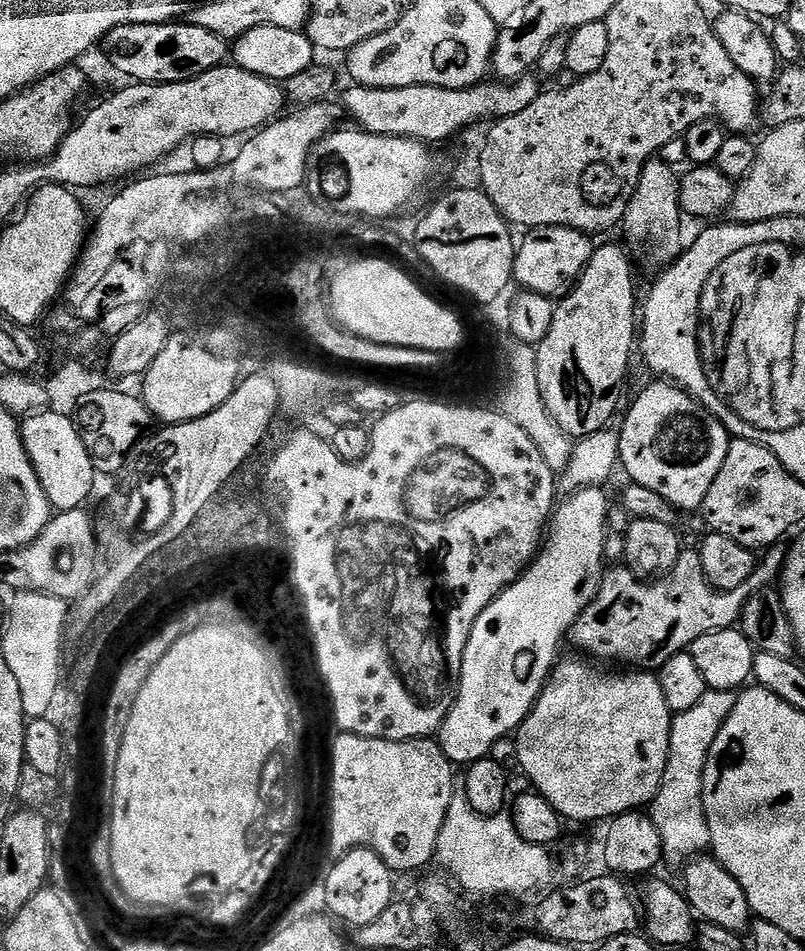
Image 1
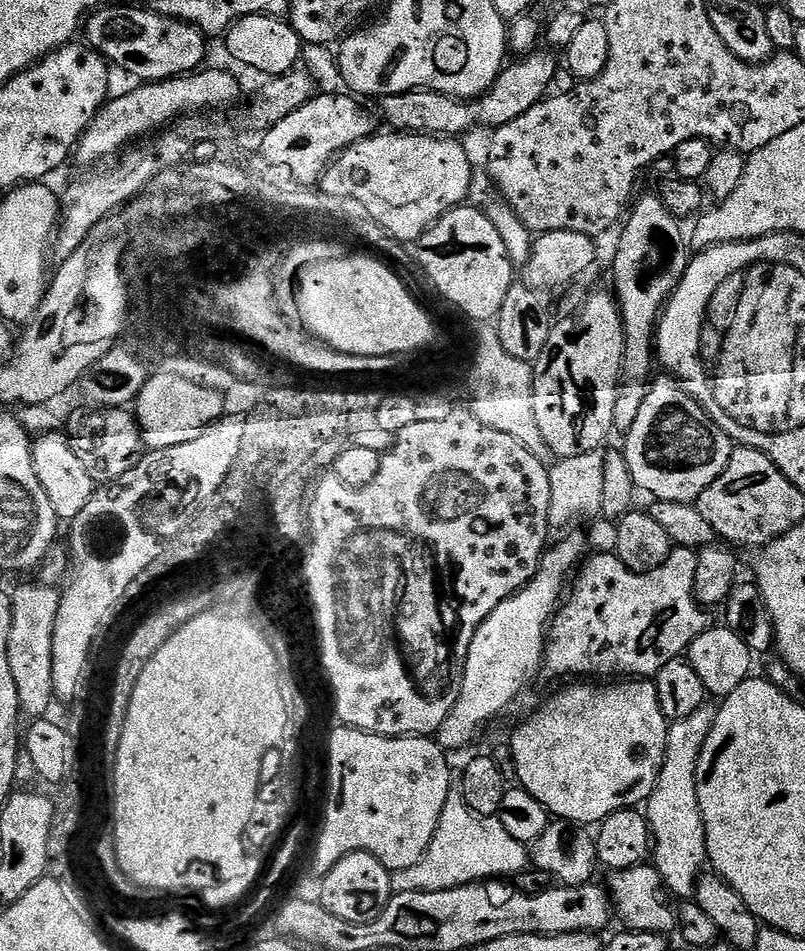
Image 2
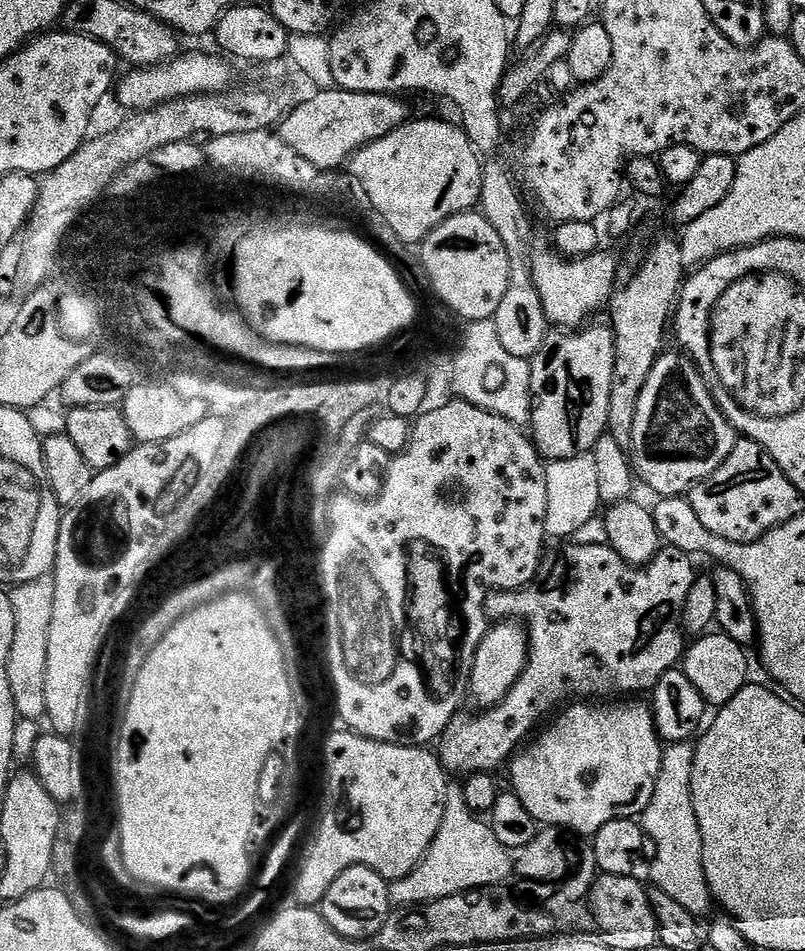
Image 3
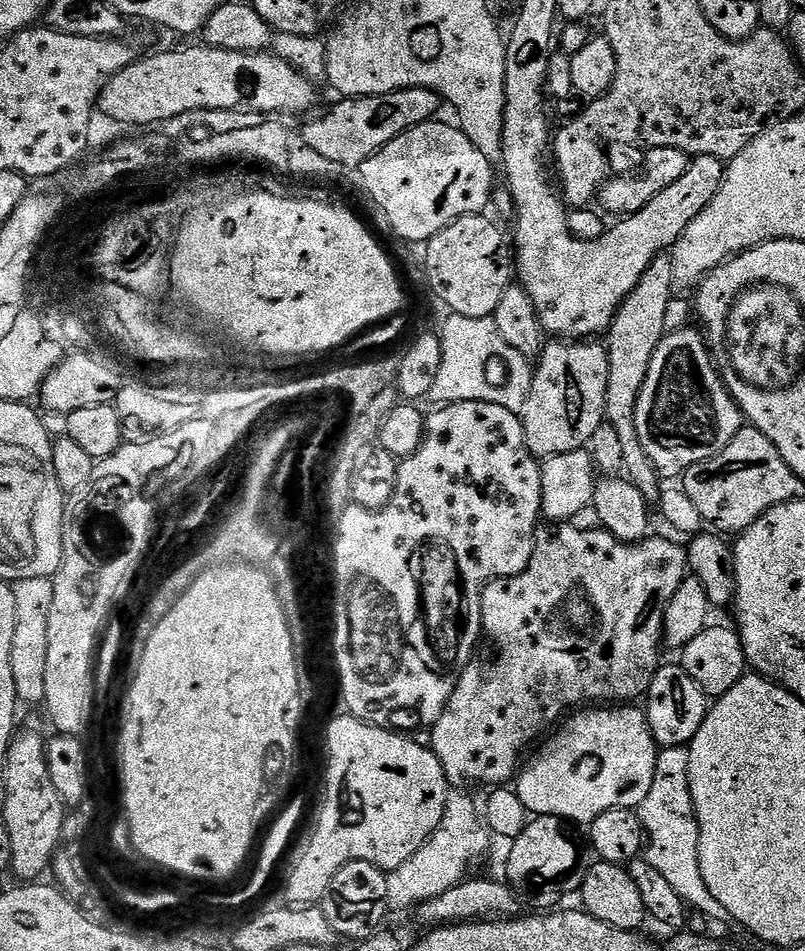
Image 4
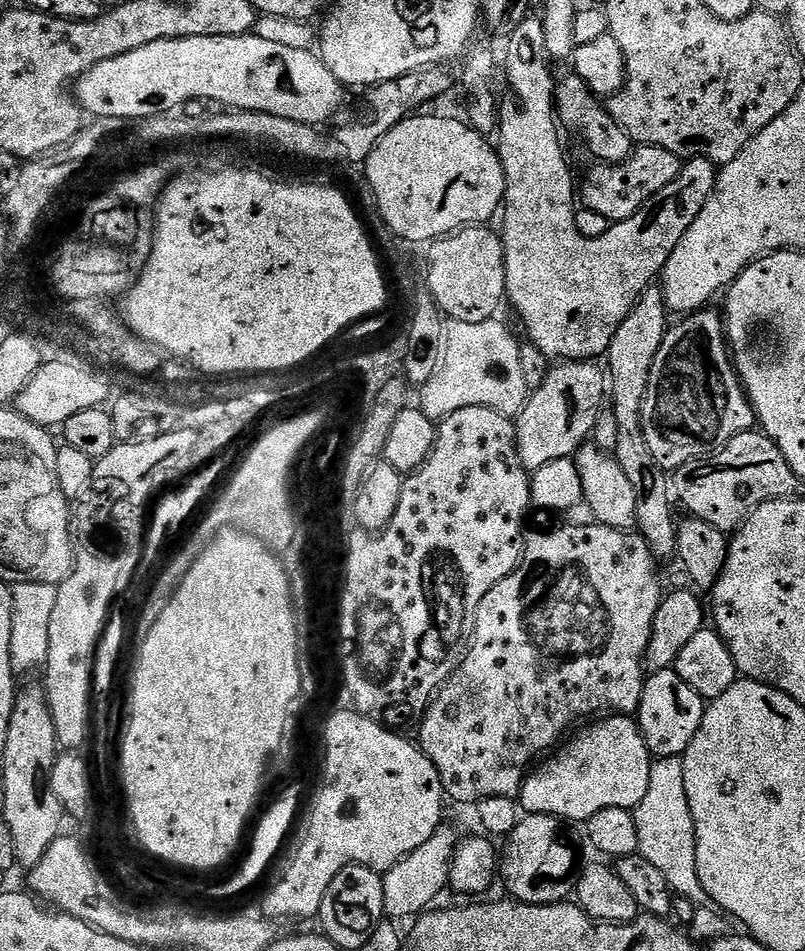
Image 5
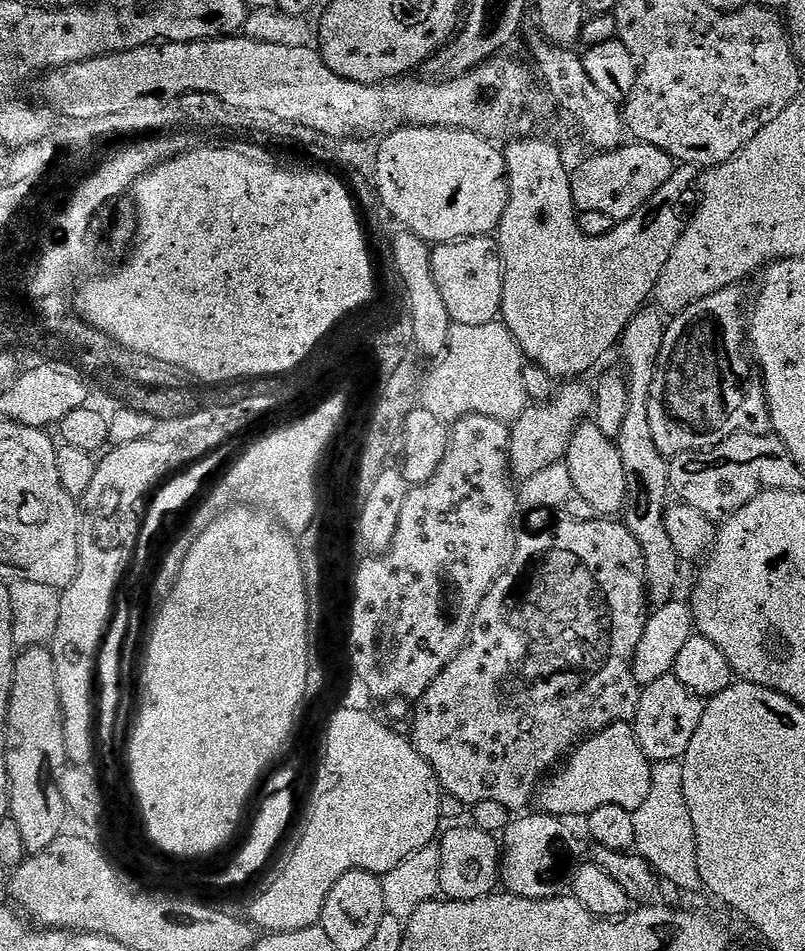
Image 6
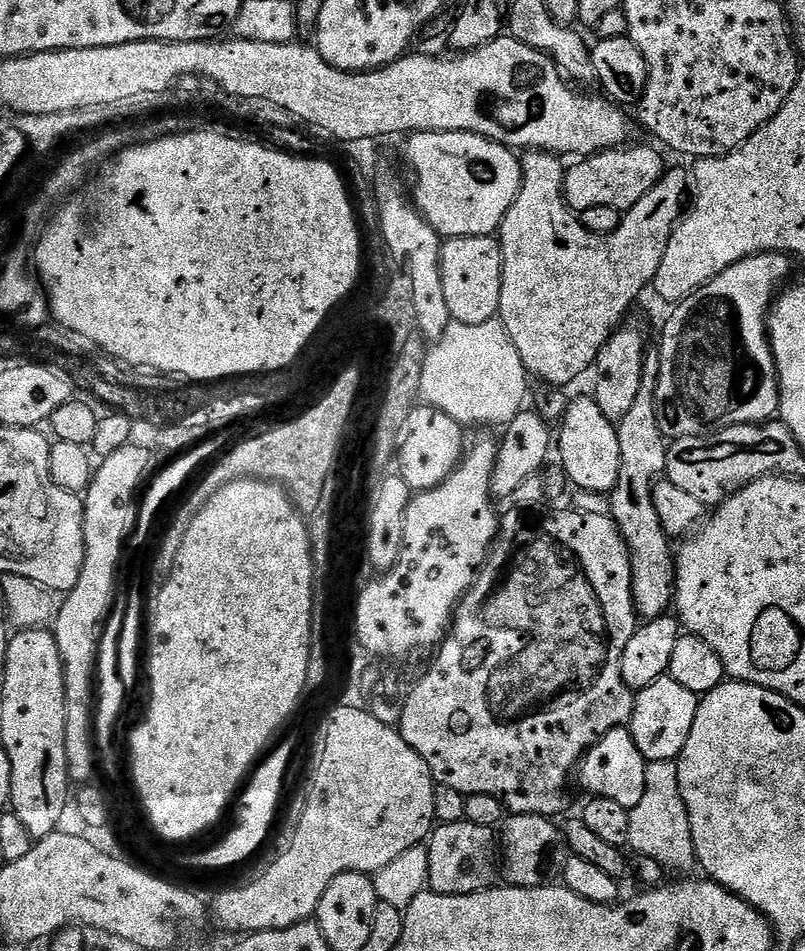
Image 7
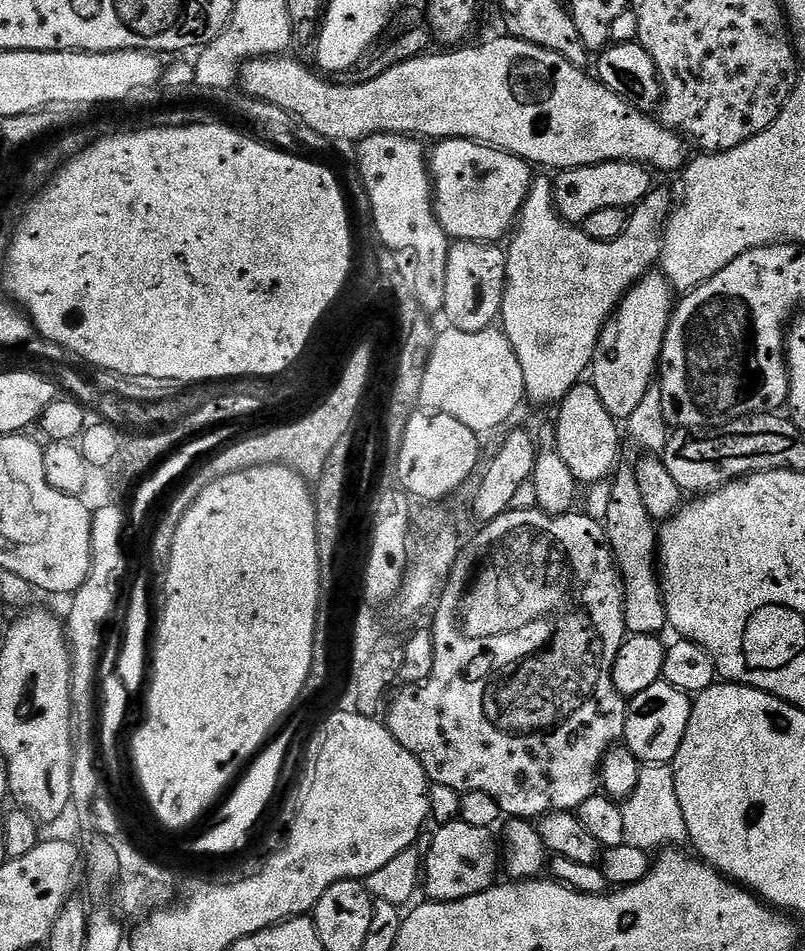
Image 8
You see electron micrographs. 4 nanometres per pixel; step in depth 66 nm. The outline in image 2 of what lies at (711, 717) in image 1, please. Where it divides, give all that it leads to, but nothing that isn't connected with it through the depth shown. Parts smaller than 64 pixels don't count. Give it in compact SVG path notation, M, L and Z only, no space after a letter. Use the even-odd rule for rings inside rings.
M712 706L694 710L690 718L671 721L662 770L658 774L652 796L646 802L648 827L654 841L654 867L669 893L673 897L681 896L684 902L695 897L708 858L704 823L698 806L696 775L702 746L715 721L716 708Z

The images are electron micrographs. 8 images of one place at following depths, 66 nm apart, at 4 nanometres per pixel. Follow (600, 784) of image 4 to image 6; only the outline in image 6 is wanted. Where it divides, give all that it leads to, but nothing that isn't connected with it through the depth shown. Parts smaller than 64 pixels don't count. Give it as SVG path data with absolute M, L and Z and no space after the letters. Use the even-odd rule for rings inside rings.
M631 723L612 724L587 737L567 760L568 765L538 792L541 809L549 816L584 818L598 806L622 806L633 813L650 794L653 761L642 750Z

